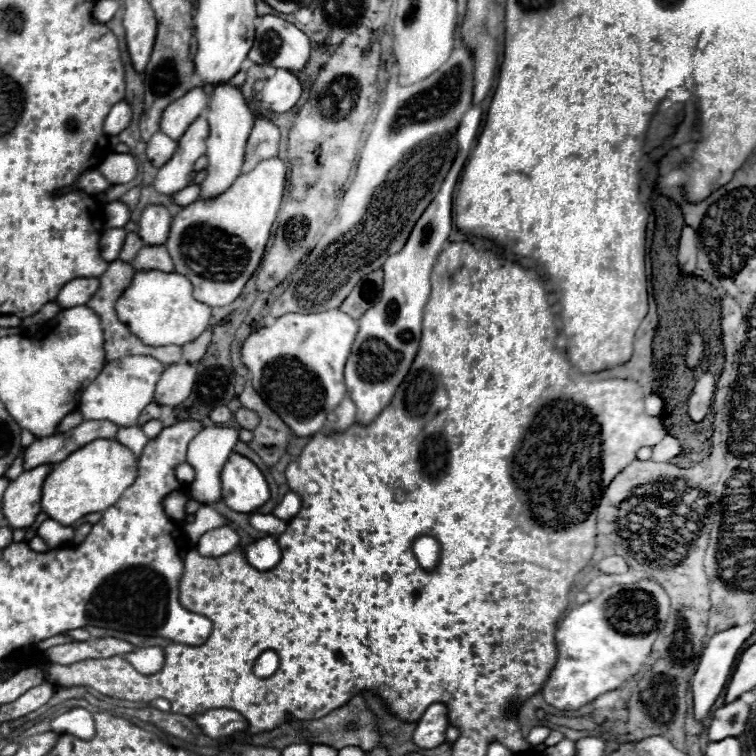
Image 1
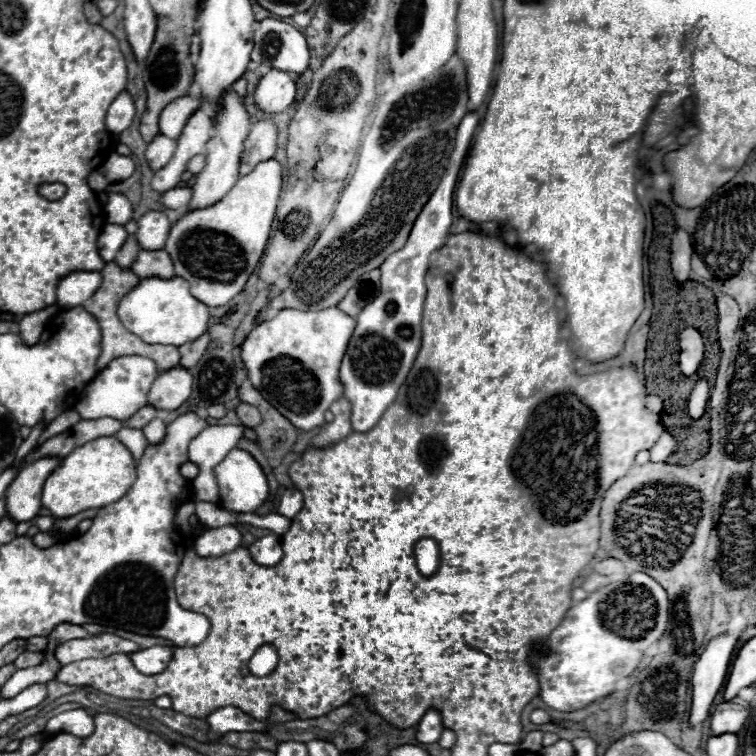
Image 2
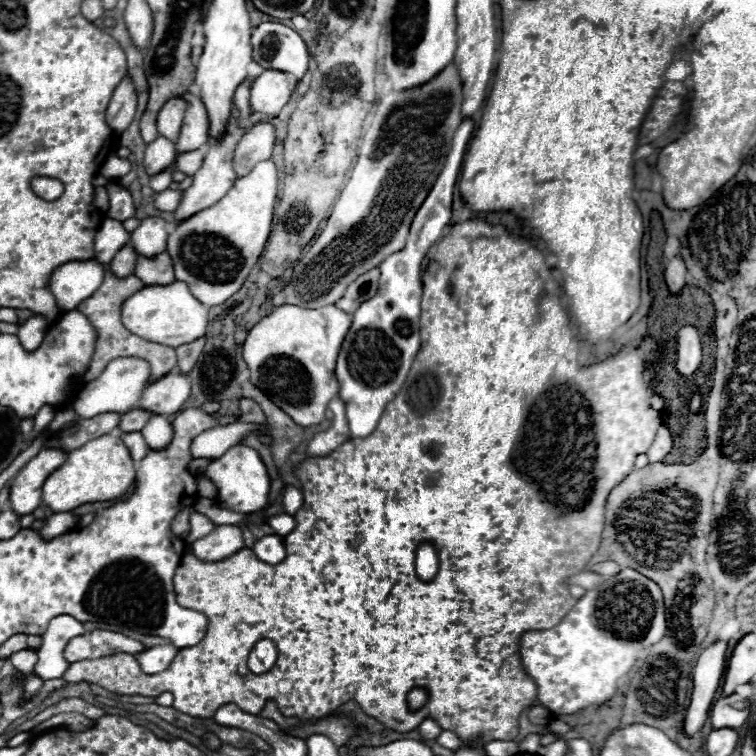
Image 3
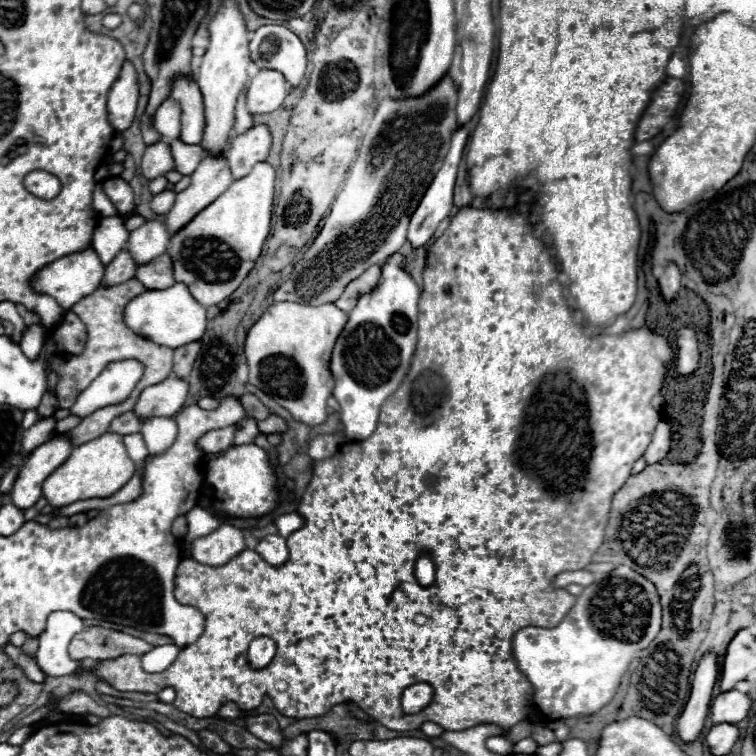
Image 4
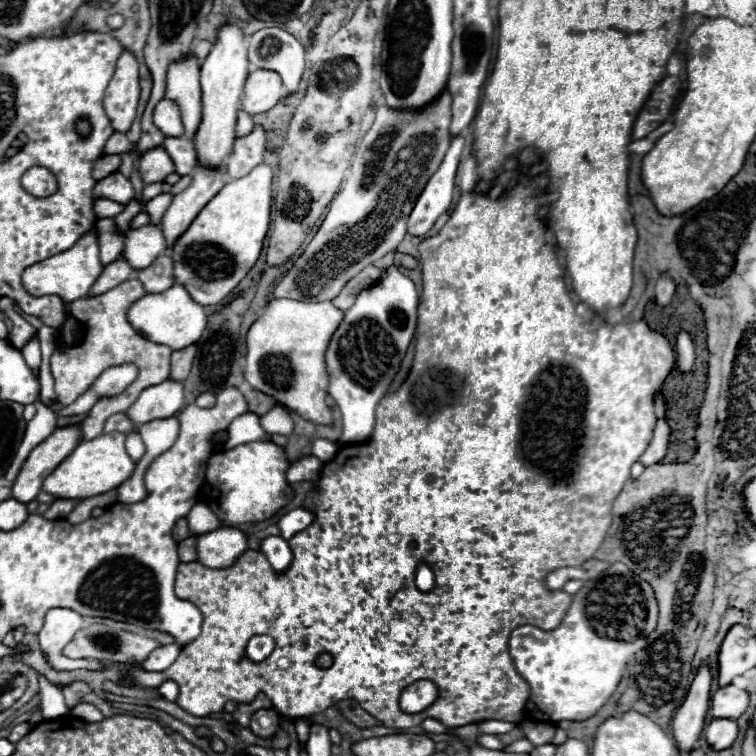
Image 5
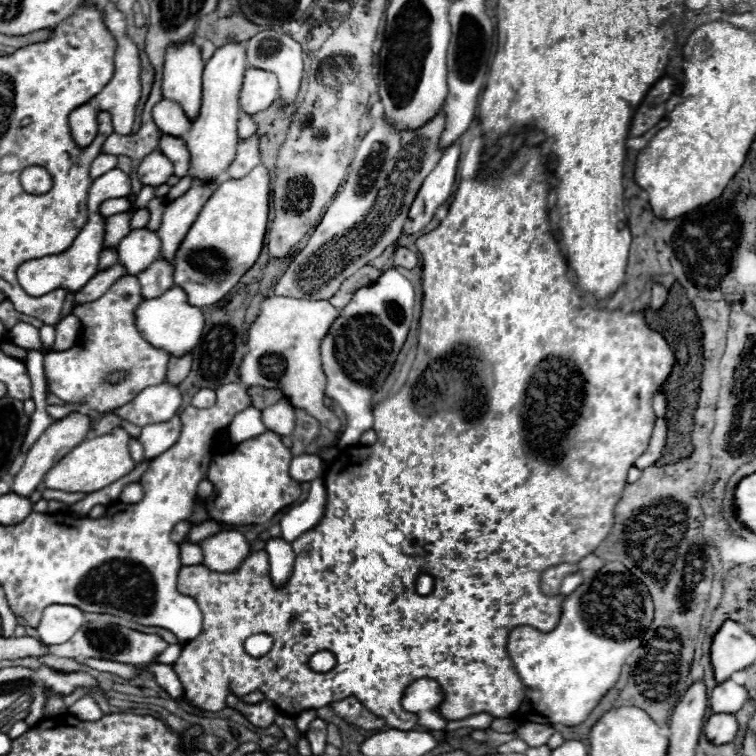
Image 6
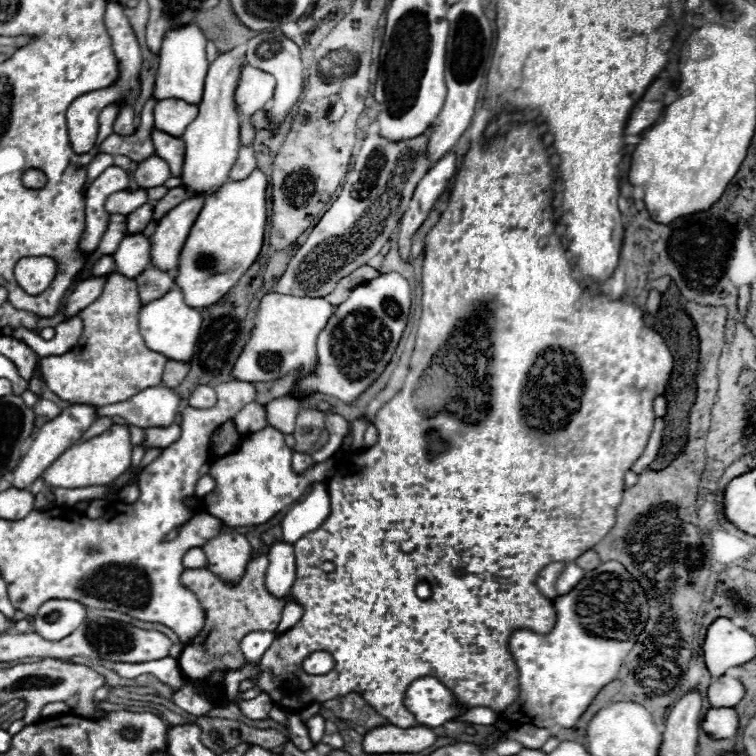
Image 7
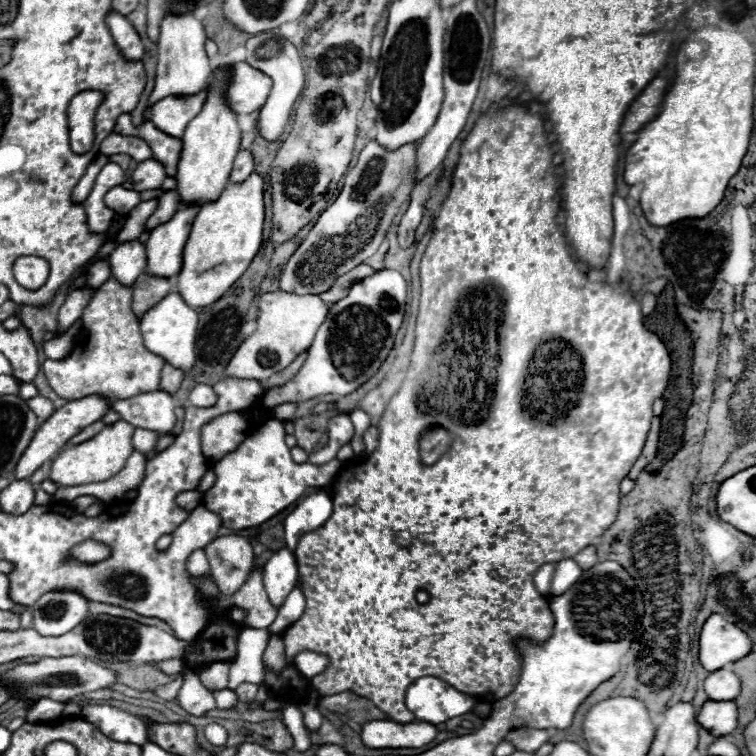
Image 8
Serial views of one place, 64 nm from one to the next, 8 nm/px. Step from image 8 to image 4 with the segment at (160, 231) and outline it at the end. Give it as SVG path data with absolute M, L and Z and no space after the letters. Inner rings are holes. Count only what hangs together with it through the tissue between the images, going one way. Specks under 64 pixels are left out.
M226 152L212 156L206 154L206 158L200 162L196 172L192 174L192 182L186 190L178 192L176 202L172 210L166 214L166 226L170 232L178 232L196 212L204 210L216 196L220 196L228 184L232 184L232 172L226 160Z

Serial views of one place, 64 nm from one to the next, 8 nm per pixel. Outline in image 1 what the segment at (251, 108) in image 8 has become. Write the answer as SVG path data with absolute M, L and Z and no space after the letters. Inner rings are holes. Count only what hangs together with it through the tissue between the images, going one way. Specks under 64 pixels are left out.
M276 70L276 74L264 82L260 96L272 112L284 114L298 104L302 96L302 84L292 72Z

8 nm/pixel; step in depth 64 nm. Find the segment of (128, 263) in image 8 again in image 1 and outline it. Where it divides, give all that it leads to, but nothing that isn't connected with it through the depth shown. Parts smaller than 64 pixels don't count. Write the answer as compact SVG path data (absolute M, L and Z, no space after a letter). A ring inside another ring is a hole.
M150 204L142 210L142 216L138 220L138 236L144 240L144 244L164 244L170 232L170 224L170 212L164 206Z

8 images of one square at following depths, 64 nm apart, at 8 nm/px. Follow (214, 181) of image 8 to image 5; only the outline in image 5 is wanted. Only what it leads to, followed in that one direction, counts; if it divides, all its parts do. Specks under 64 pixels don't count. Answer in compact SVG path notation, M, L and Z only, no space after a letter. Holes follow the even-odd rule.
M226 22L216 32L216 42L212 44L210 54L200 66L200 86L202 86L202 122L196 132L196 154L200 166L224 166L226 158L232 152L236 140L236 116L242 98L242 90L248 78L248 48L244 42L244 34L234 22Z

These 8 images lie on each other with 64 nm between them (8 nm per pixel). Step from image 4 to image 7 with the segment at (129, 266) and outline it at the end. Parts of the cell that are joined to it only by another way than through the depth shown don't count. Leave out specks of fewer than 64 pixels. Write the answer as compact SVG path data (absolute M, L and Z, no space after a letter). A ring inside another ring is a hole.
M92 276L92 278L80 282L80 284L74 288L74 292L70 294L68 304L66 304L66 308L64 308L66 318L76 316L82 308L86 308L88 304L92 304L92 302L102 294L106 280L108 280L108 276L106 276L106 278L96 278L96 276Z

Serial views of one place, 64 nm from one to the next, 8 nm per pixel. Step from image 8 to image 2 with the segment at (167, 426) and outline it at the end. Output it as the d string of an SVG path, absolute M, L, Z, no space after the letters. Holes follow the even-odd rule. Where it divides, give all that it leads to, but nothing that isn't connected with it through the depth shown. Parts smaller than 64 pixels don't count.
M176 366L156 378L156 384L152 384L148 394L148 404L158 410L176 410L188 400L190 390L192 372L188 368Z

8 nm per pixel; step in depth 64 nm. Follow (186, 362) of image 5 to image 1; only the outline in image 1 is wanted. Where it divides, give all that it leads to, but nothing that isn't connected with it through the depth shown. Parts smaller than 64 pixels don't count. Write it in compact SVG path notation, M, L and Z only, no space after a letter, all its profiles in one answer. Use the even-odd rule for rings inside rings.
M208 328L206 332L202 332L202 334L200 334L200 338L198 338L198 340L184 344L184 346L182 346L184 362L196 364L196 362L204 356L204 352L206 352L206 348L208 348L208 344L210 344L210 338L212 338L212 330Z

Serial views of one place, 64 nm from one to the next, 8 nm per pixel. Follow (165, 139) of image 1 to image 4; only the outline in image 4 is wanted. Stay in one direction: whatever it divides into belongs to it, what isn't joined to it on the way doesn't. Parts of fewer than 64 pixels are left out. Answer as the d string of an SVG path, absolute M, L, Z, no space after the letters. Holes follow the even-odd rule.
M158 140L156 144L146 146L146 152L142 156L142 174L152 180L158 176L168 174L170 170L174 170L174 160L172 160L172 150L170 150L170 142L166 140Z

